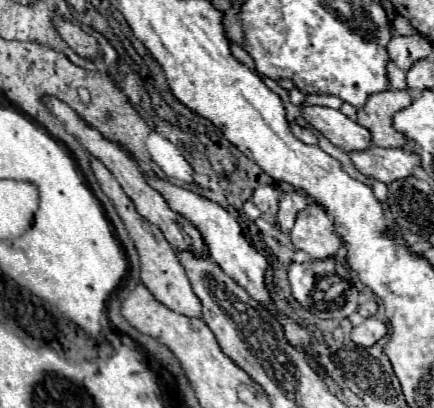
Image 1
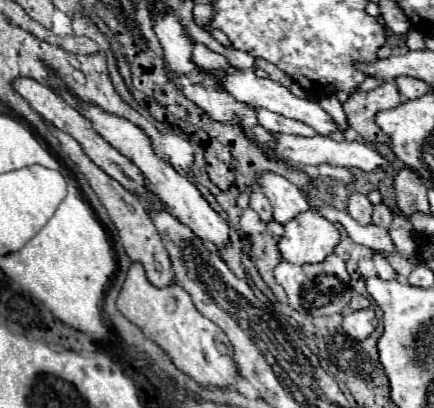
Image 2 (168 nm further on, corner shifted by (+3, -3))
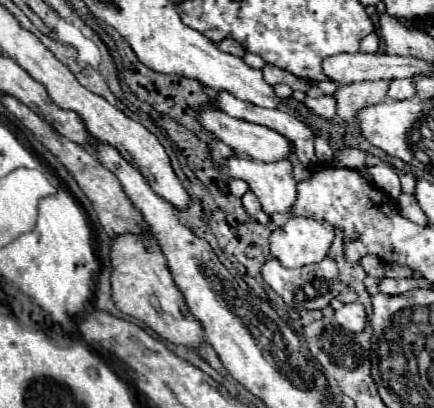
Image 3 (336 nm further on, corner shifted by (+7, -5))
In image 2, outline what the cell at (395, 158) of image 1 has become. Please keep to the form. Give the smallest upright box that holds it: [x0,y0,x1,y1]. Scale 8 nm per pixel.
[271,133,387,171]

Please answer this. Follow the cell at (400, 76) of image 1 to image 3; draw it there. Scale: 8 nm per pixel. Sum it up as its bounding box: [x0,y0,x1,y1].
[359,33,379,53]

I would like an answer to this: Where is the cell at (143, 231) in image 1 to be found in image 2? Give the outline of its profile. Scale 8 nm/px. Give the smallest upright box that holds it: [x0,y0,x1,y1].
[47,123,175,287]

